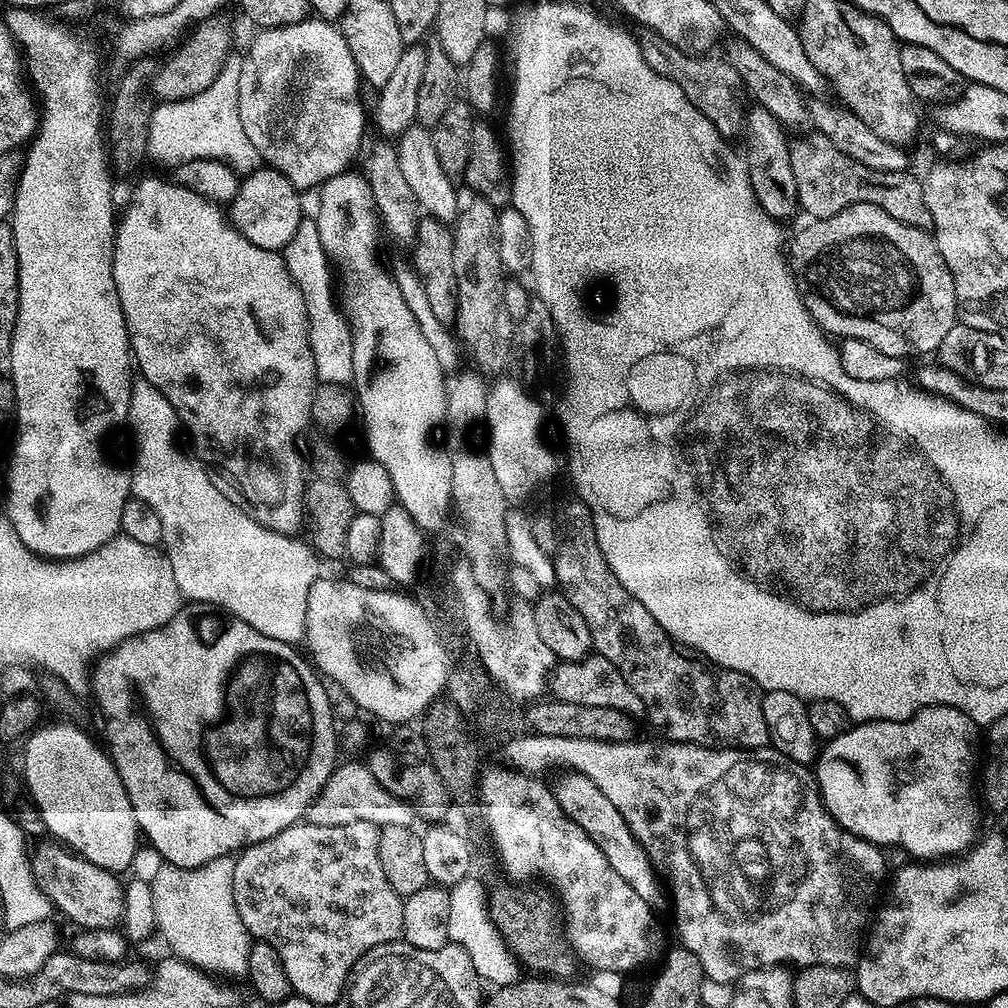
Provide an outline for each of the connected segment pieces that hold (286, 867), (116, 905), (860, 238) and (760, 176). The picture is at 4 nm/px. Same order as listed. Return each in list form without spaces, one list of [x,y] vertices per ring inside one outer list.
[[[297,822],[262,842],[247,845],[235,857],[232,876],[233,898],[234,906],[241,916],[241,922],[244,923],[253,941],[269,944],[278,952],[278,958],[282,962],[282,970],[286,970],[286,978],[290,978],[293,993],[310,1002],[318,1002],[321,1006],[335,1005],[336,1001],[340,999],[341,991],[345,987],[350,973],[369,955],[367,952],[371,948],[378,947],[379,944],[388,944],[391,940],[399,941],[401,939],[402,898],[396,893],[394,886],[390,886],[390,882],[386,882],[386,874],[382,874],[382,864],[378,862],[378,836],[377,825],[370,822],[350,822],[342,826],[318,826],[307,822]]]
[[[59,843],[40,844],[35,846],[31,855],[35,878],[40,887],[52,902],[53,909],[61,912],[68,920],[73,920],[77,929],[110,928],[115,929],[124,918],[124,892],[125,885],[120,882],[121,877],[115,872],[107,872],[102,866],[94,866],[94,862],[84,859],[83,856],[61,846]]]
[[[870,204],[850,205],[830,218],[813,219],[811,223],[800,232],[805,246],[816,248],[816,257],[812,260],[812,292],[816,296],[809,295],[806,303],[825,333],[844,340],[870,342],[882,354],[911,358],[935,353],[958,320],[954,278],[935,239],[925,229],[903,224]]]
[[[759,104],[752,107],[754,108],[744,116],[749,134],[746,162],[751,174],[752,188],[763,209],[777,220],[783,220],[799,209],[796,179],[790,163],[790,140],[789,137],[786,138],[783,124],[766,107]]]

